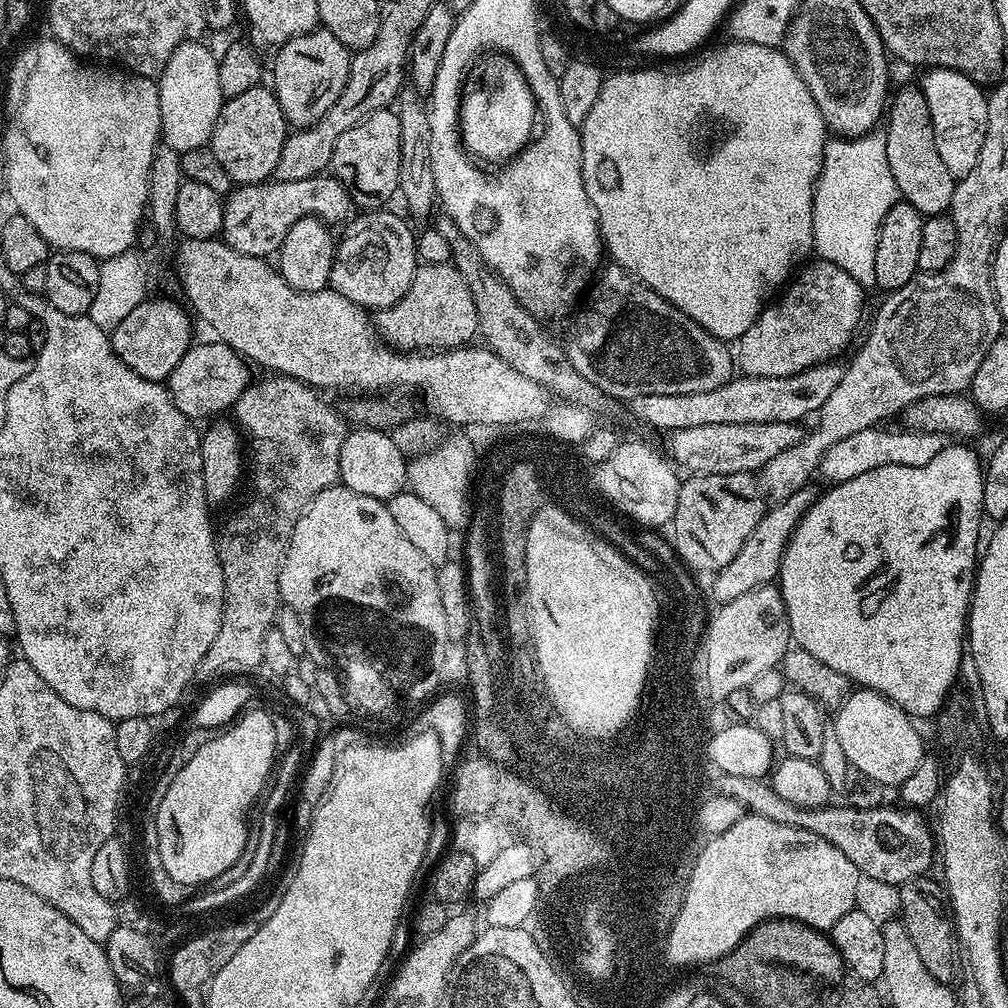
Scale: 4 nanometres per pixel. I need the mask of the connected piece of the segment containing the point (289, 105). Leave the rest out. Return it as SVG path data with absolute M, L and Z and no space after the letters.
M317 26L312 32L290 38L275 52L270 87L278 98L278 106L282 106L282 114L293 129L309 128L338 102L350 75L350 50L326 27Z

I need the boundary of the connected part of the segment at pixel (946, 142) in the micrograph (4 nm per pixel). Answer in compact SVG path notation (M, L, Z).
M928 68L925 71L922 95L926 106L930 108L930 122L934 126L934 146L938 146L938 155L946 170L957 178L970 174L978 162L978 154L982 150L982 142L986 138L986 118L990 114L990 100L985 89L975 84L969 76L955 72L949 68Z

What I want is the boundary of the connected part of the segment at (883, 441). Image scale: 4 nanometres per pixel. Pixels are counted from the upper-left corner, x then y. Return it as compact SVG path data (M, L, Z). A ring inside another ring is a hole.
M877 426L858 430L850 434L850 438L842 438L842 442L834 442L830 450L820 460L819 479L828 480L829 485L850 482L850 478L858 478L858 474L866 474L866 470L878 470L878 466L926 466L930 458L947 448L949 437L937 432L887 432L887 427Z

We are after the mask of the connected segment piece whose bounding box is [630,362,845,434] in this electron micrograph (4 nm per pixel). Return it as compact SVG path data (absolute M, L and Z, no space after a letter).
M840 362L816 364L798 374L789 376L733 375L731 380L714 390L702 394L646 394L630 402L632 412L644 424L664 434L687 427L729 425L744 423L804 422L807 416L815 417L830 398L830 393L842 382L845 365Z

